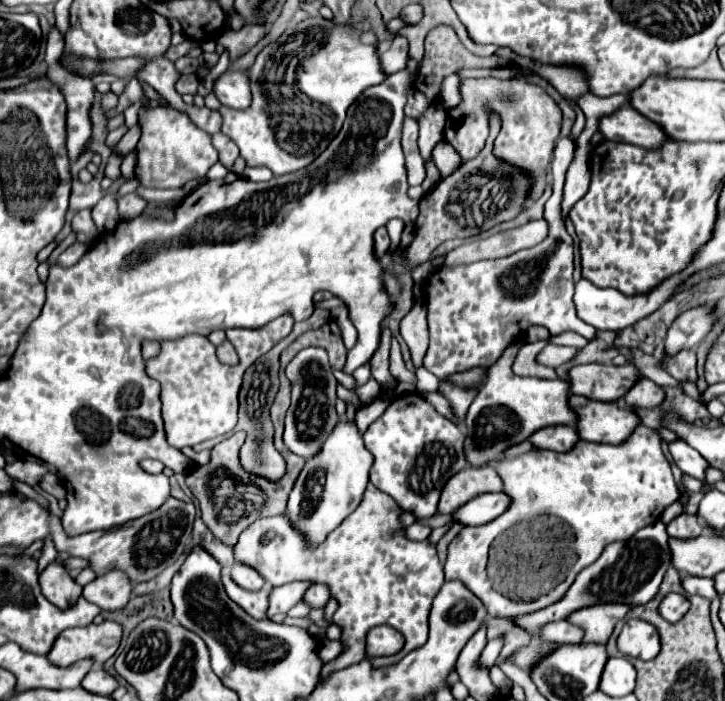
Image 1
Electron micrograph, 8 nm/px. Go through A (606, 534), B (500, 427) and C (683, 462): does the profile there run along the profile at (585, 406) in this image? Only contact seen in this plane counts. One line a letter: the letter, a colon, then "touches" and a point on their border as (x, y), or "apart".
A: touches (610, 443)
B: touches (572, 410)
C: apart

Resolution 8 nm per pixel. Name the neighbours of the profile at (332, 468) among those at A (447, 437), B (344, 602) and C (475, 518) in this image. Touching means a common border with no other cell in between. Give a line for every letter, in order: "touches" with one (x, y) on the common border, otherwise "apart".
A: touches (372, 455)
B: touches (333, 529)
C: apart

